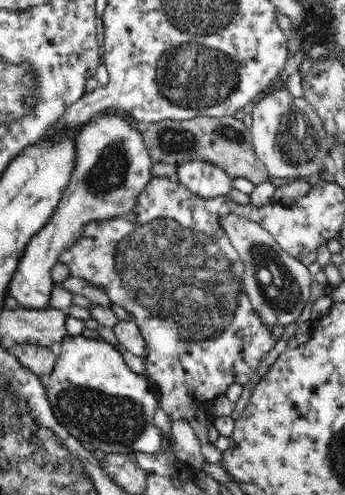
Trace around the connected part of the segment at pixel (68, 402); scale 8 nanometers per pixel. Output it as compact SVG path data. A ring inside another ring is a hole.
M68 335L56 351L54 369L44 386L60 426L64 425L80 444L106 454L160 451L163 435L154 425L157 390L146 376L130 370L116 346L101 338Z

